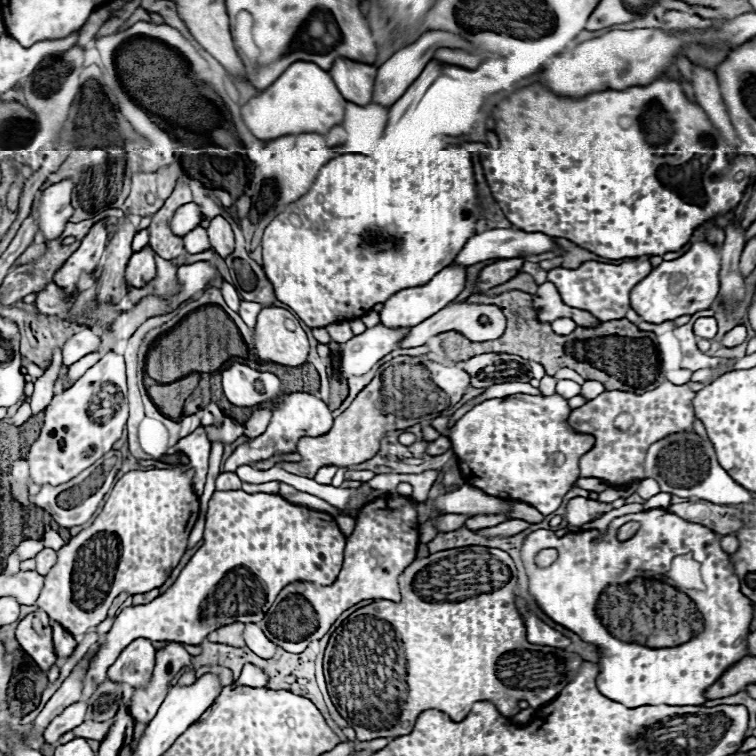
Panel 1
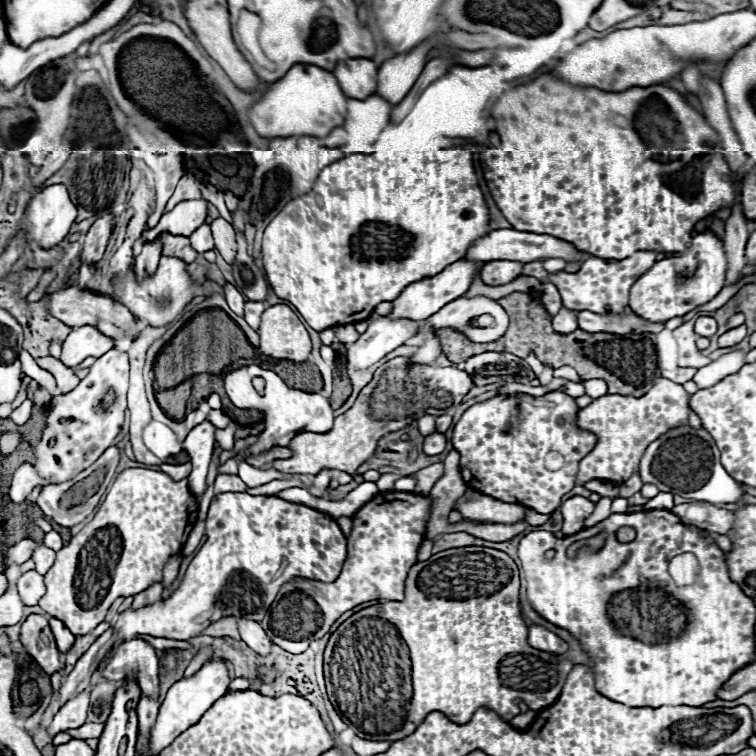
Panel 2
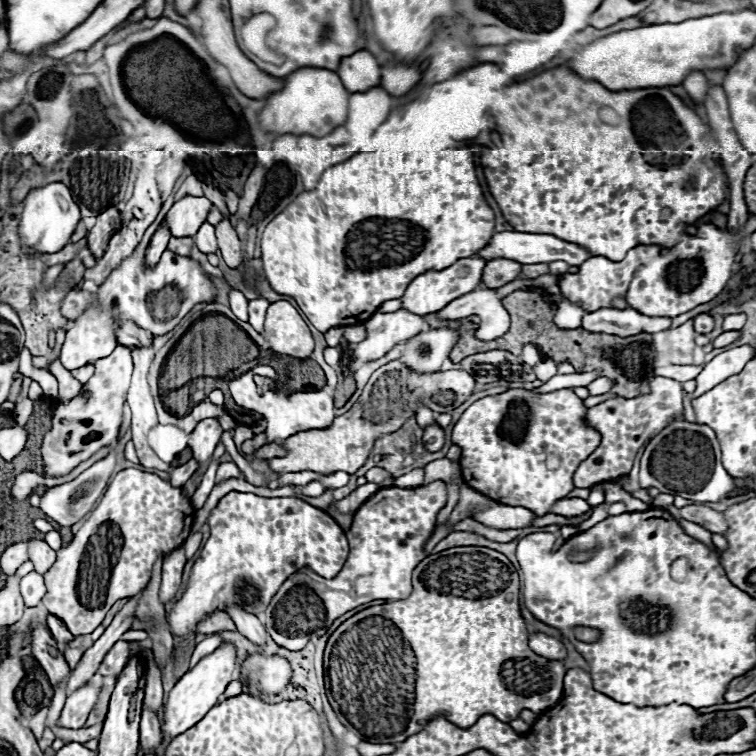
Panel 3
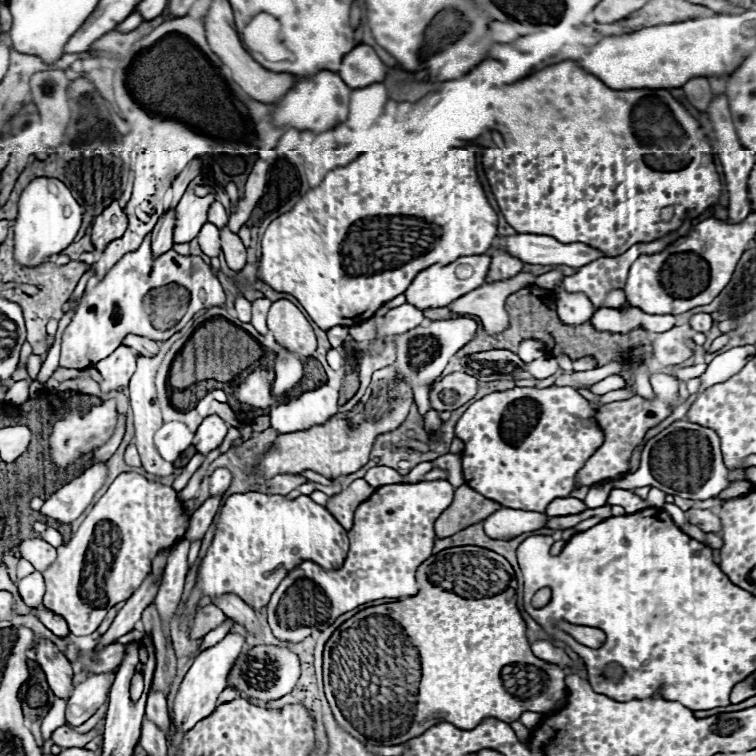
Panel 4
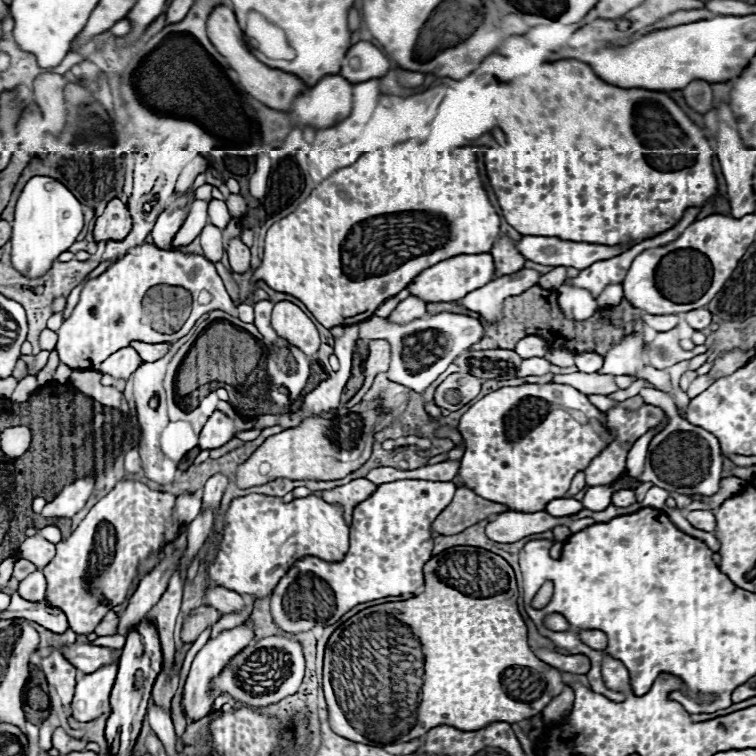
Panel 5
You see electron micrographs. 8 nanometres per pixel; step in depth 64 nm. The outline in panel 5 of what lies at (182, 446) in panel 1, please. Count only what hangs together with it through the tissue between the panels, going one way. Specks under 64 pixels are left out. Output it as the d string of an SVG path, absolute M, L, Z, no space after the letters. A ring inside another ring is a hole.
M216 410L206 426L200 432L200 442L198 446L202 450L212 450L212 448L220 448L224 446L228 440L232 440L236 436L236 432L244 432L244 430L252 430L254 428L254 420L246 420L240 414L236 414L234 418L228 418L226 414L222 414L220 410Z

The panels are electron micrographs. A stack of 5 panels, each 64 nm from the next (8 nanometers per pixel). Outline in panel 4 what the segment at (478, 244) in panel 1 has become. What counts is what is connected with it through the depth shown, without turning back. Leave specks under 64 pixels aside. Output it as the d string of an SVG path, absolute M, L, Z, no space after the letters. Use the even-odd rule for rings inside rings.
M516 234L516 236L498 236L498 248L518 256L522 262L528 264L542 264L542 266L572 266L582 268L582 264L590 264L606 256L604 252L590 248L582 242L562 244L552 236L542 234Z

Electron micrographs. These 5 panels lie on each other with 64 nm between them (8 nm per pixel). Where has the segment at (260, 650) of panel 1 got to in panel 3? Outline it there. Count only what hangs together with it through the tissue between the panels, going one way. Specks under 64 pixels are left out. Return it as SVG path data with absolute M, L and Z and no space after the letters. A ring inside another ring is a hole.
M232 604L230 608L226 608L228 616L236 622L236 628L248 638L252 640L254 644L258 646L264 646L264 640L266 640L266 632L264 632L264 626L260 624L260 620L252 614L252 612L246 612L244 608L238 608L238 604Z

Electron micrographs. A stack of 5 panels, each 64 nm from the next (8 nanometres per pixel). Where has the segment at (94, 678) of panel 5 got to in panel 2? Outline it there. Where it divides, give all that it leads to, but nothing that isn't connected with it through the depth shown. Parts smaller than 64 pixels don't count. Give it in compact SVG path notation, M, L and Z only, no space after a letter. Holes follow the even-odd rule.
M84 690L78 696L74 696L74 700L68 700L58 710L52 724L48 726L48 732L52 736L56 736L58 732L64 732L64 730L70 730L70 728L80 728L86 722L88 708L90 708L90 690Z

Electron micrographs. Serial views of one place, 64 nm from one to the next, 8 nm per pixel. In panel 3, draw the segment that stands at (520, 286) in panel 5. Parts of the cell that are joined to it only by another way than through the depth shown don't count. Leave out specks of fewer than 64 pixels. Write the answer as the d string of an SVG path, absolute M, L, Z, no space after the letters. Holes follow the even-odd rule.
M478 288L452 300L438 314L442 320L464 320L466 316L480 316L480 328L476 330L476 338L480 340L496 340L508 332L510 318L506 308L500 304L502 298L492 288Z

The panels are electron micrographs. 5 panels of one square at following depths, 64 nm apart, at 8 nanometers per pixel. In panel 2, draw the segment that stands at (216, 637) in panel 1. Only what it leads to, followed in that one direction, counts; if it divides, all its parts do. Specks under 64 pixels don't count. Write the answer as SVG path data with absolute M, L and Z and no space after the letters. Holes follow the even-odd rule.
M224 616L222 620L216 620L214 624L210 624L210 628L206 628L208 636L232 636L232 638L240 638L238 636L238 626L236 626L236 618L234 616Z

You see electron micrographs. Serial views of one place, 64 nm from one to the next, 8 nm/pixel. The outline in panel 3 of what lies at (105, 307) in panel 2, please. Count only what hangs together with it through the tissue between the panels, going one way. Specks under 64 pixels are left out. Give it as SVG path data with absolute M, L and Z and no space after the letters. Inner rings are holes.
M72 290L64 300L62 300L62 316L66 320L76 320L90 304L92 304L92 294L84 290ZM126 324L126 328L122 328L118 332L118 344L128 346L128 348L136 348L136 346L150 346L152 344L152 336L144 330L140 330L134 324Z

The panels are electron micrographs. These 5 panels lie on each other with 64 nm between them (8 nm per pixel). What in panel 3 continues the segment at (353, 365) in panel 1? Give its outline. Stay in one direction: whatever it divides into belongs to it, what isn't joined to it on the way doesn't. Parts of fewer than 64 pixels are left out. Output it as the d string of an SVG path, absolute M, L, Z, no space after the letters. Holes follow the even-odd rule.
M400 308L396 312L376 312L366 320L368 338L354 348L354 362L368 362L382 358L392 346L412 338L424 326L422 316L414 316L414 312L406 312Z

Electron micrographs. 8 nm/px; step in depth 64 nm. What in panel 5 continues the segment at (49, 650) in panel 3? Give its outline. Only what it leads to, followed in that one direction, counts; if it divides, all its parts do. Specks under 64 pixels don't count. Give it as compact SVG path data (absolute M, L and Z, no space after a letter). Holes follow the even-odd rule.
M54 650L48 658L42 660L42 672L48 678L48 684L52 684L58 690L58 696L70 714L70 700L74 696L76 684L76 668L58 650Z

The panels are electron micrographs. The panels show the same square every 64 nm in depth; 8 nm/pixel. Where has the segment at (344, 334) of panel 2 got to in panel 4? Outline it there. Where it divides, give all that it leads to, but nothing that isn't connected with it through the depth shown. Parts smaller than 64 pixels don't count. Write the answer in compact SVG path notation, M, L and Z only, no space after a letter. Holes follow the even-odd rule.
M370 318L370 320L366 320L366 322L358 324L358 326L352 326L350 328L350 336L357 342L371 341L376 338L378 332L374 328L374 318Z

